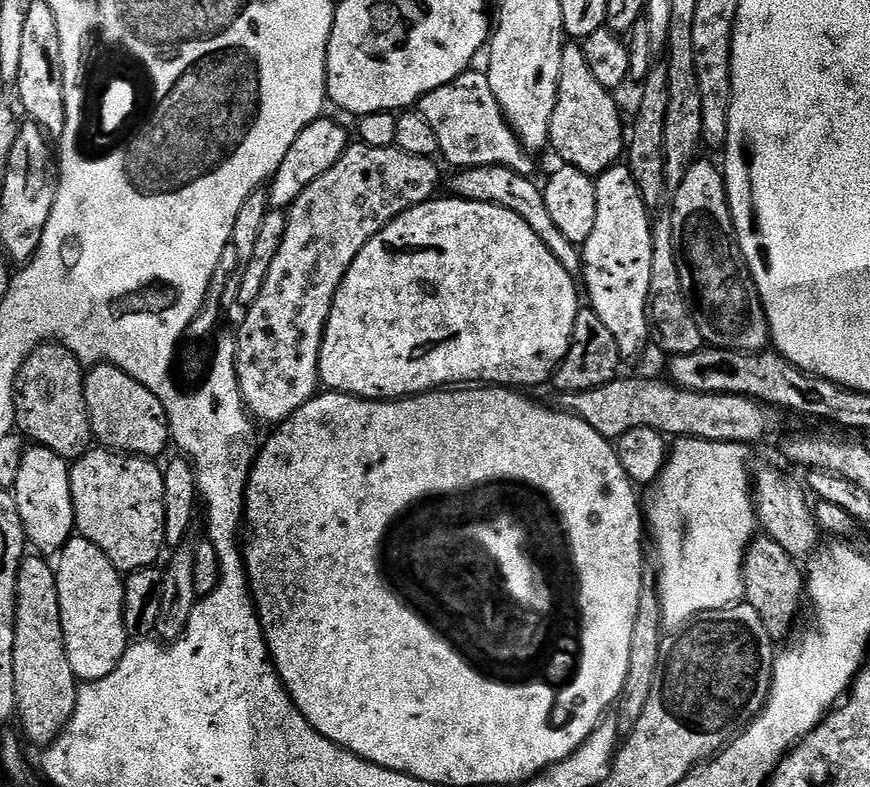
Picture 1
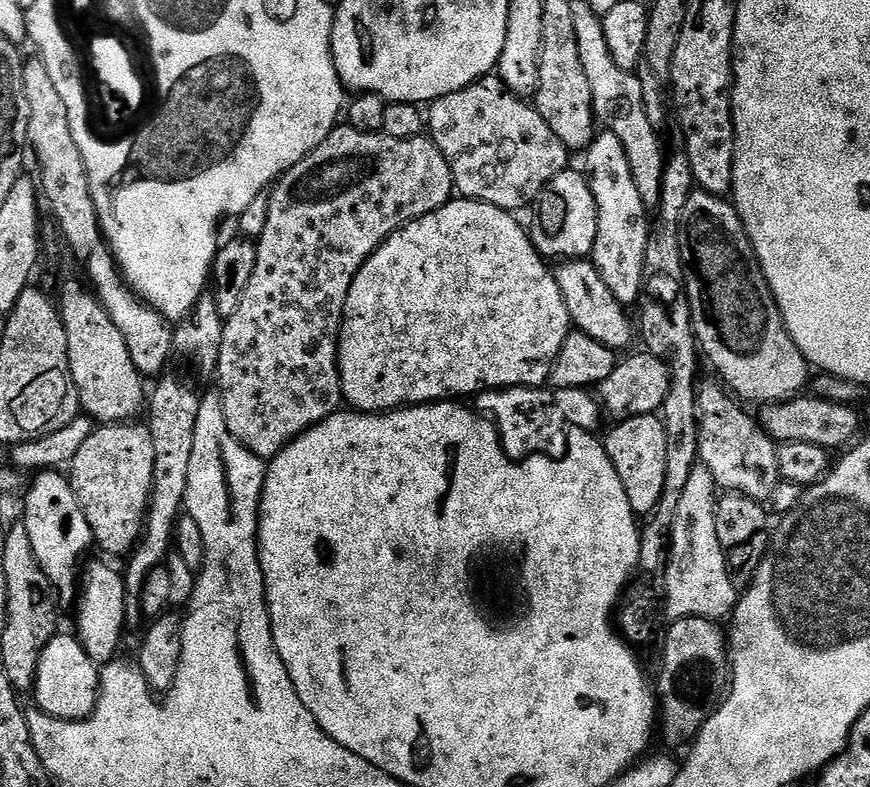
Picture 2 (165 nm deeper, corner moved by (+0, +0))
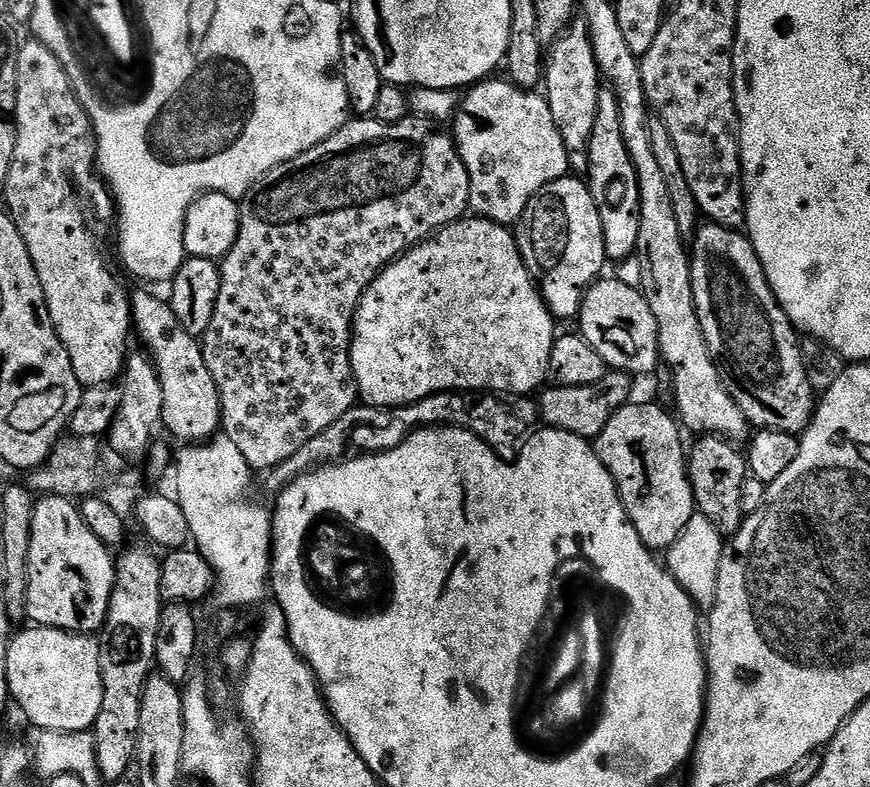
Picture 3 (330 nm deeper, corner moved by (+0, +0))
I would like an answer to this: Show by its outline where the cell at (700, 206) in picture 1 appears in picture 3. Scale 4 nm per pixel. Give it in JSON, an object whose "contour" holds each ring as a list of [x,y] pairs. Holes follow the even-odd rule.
{"contour":[[[704,222],[691,237],[690,259],[698,322],[702,326],[706,346],[716,361],[716,369],[720,371],[724,388],[730,394],[730,398],[734,398],[734,402],[753,429],[803,433],[811,424],[814,415],[814,393],[804,365],[802,340],[792,327],[790,318],[776,301],[752,241],[743,231]]]}

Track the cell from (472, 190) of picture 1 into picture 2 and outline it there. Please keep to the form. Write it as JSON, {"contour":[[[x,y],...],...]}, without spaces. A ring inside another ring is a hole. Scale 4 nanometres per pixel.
{"contour":[[[591,259],[566,260],[557,263],[554,268],[558,290],[562,290],[562,302],[566,302],[566,310],[570,314],[575,331],[590,334],[598,342],[608,348],[621,350],[634,340],[634,320],[628,317],[629,309],[610,294],[606,282],[602,282],[602,274],[592,264]]]}

